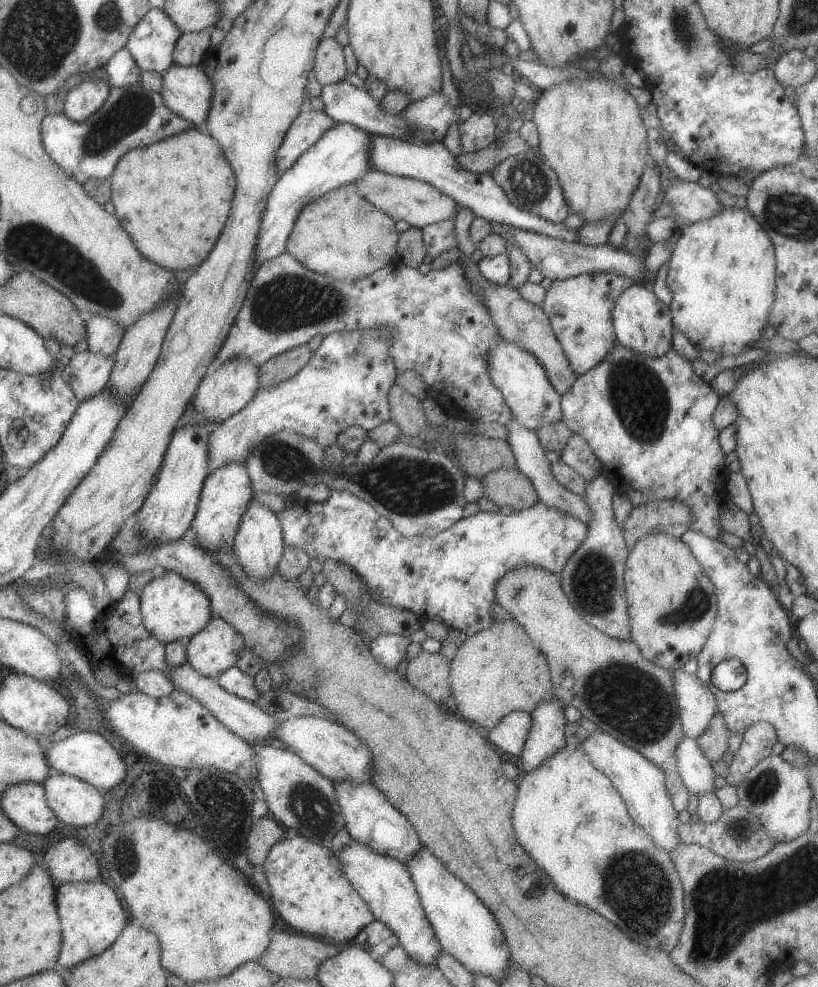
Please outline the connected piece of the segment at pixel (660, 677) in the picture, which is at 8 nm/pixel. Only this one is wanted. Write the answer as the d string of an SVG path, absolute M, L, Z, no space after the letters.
M519 566L505 572L505 576L501 576L495 584L495 606L497 610L509 612L511 618L525 628L531 642L547 656L555 698L559 698L565 708L577 708L581 712L581 718L597 724L601 732L607 732L625 746L643 754L647 760L655 762L661 770L665 770L665 780L679 780L673 750L685 732L679 718L671 670L659 668L657 664L643 658L633 640L621 642L609 638L607 634L583 622L583 618L569 604L569 598L563 594L559 574L553 574L539 566Z

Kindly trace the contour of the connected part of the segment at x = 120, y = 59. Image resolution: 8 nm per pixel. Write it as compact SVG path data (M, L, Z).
M123 46L117 50L109 62L103 66L107 74L107 82L111 88L125 88L125 86L137 86L139 84L139 72L141 68L131 58L129 50Z

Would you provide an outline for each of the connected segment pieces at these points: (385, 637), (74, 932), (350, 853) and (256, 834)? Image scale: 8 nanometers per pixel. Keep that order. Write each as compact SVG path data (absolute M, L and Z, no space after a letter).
M379 634L373 640L367 640L371 654L377 662L381 662L387 668L393 668L403 660L407 646L411 644L409 638L403 636L391 636L391 634Z
M99 880L95 882L77 882L61 884L55 890L55 904L61 922L61 952L57 958L59 968L71 970L89 958L103 954L123 932L125 928L125 910L117 900L117 894Z
M353 842L335 852L335 858L341 864L341 870L361 900L369 906L375 922L383 922L399 940L399 946L419 964L435 966L437 954L441 952L441 944L437 942L431 924L425 918L421 908L415 884L407 866L391 856L383 856L361 842Z
M271 816L253 820L253 826L247 836L247 850L245 850L251 866L263 866L269 850L283 838L285 838L285 828Z

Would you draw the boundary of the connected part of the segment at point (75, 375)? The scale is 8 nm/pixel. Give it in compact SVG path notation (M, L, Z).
M93 350L77 352L71 356L69 364L59 372L61 378L71 386L77 400L89 400L105 390L111 370L115 364L115 356L103 356Z

